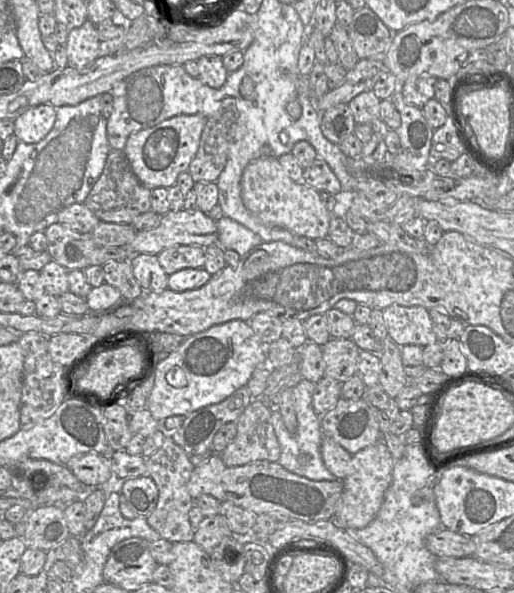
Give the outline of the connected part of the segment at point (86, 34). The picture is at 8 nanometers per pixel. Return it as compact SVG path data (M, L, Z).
M87 20L68 32L65 44L68 67L84 68L99 57L99 42L94 25Z

